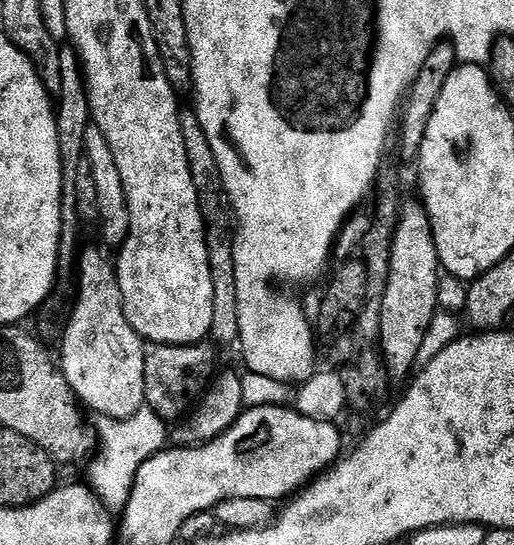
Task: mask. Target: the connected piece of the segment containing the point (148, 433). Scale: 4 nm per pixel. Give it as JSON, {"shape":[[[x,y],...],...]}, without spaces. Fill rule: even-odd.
{"shape":[[[146,408],[139,410],[131,418],[100,417],[98,421],[97,456],[92,457],[86,467],[88,470],[85,482],[108,511],[119,512],[127,505],[141,464],[145,464],[145,460],[168,445],[169,430],[162,418]]]}

